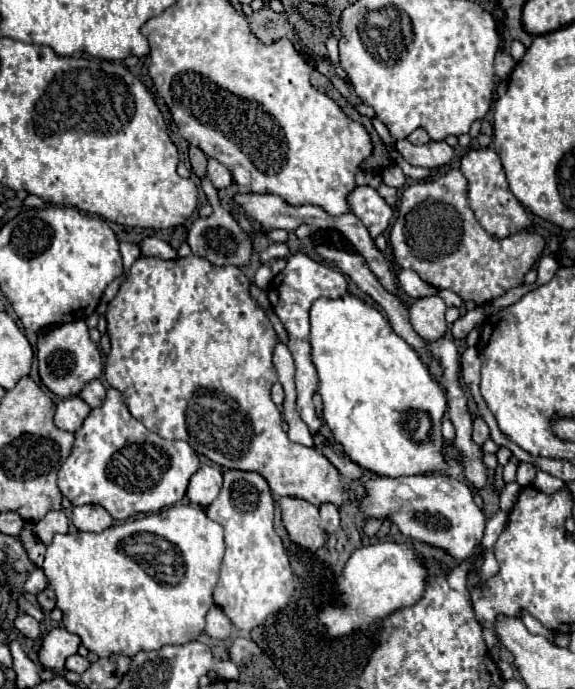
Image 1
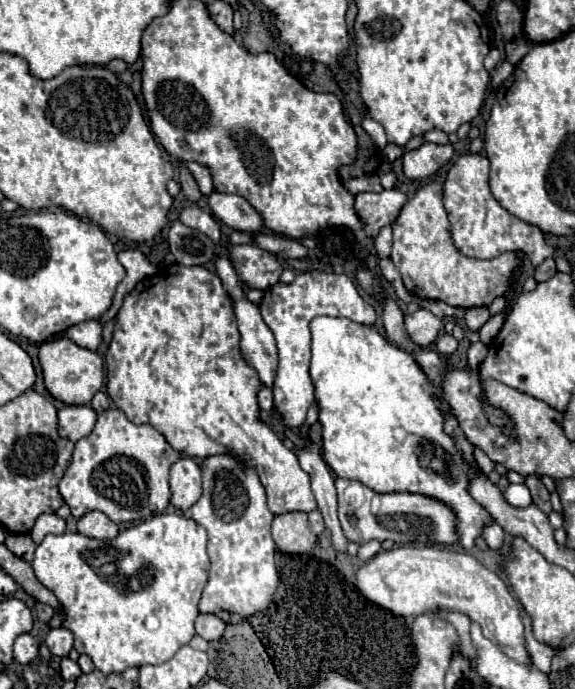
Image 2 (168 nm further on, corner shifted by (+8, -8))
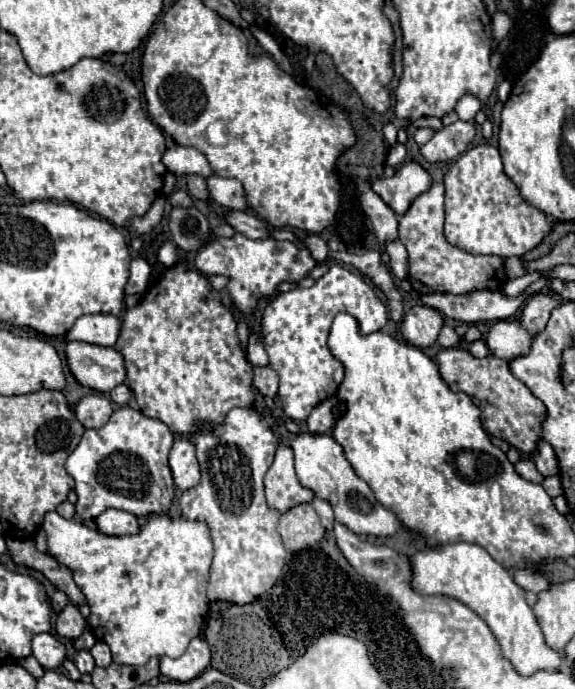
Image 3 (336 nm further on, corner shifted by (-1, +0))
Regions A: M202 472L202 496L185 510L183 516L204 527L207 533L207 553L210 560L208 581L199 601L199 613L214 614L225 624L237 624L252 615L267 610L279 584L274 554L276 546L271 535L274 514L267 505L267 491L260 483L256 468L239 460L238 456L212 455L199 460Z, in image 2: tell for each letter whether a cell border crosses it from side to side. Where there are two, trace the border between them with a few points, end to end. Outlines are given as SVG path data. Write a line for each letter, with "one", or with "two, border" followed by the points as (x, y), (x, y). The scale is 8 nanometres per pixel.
A: one

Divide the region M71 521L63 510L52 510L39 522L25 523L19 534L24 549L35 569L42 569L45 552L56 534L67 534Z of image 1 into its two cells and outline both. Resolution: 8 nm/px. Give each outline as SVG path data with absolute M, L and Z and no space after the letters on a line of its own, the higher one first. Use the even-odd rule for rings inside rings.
M52 510L47 512L46 516L39 522L32 524L33 534L40 543L44 544L44 547L48 547L51 543L51 539L56 534L67 534L71 521L67 518L63 510Z
M25 523L24 529L19 534L19 538L22 540L22 544L24 544L24 549L30 557L30 561L35 565L35 569L42 569L47 547L44 547L44 544L35 538L31 528L31 523Z

